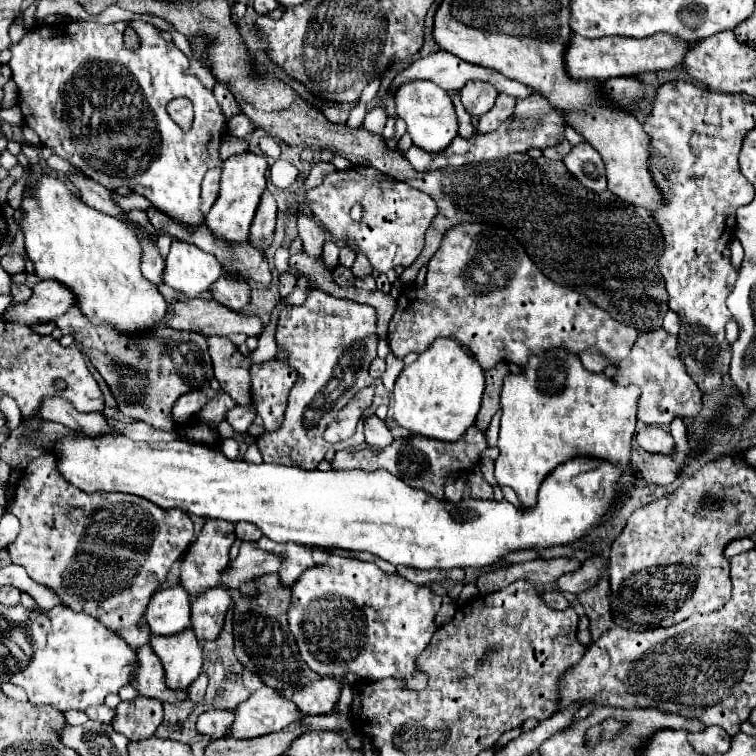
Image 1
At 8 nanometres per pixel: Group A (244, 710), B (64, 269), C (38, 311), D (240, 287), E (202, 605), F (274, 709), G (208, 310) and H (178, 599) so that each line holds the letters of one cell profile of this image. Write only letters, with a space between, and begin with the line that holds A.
A F
B
C
D
E
G
H

